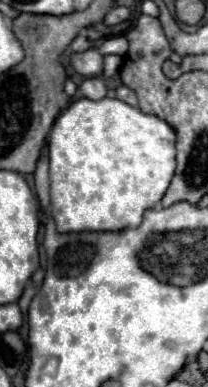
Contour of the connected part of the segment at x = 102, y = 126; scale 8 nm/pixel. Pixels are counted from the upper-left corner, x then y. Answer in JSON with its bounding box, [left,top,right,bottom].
[49,98,175,232]

